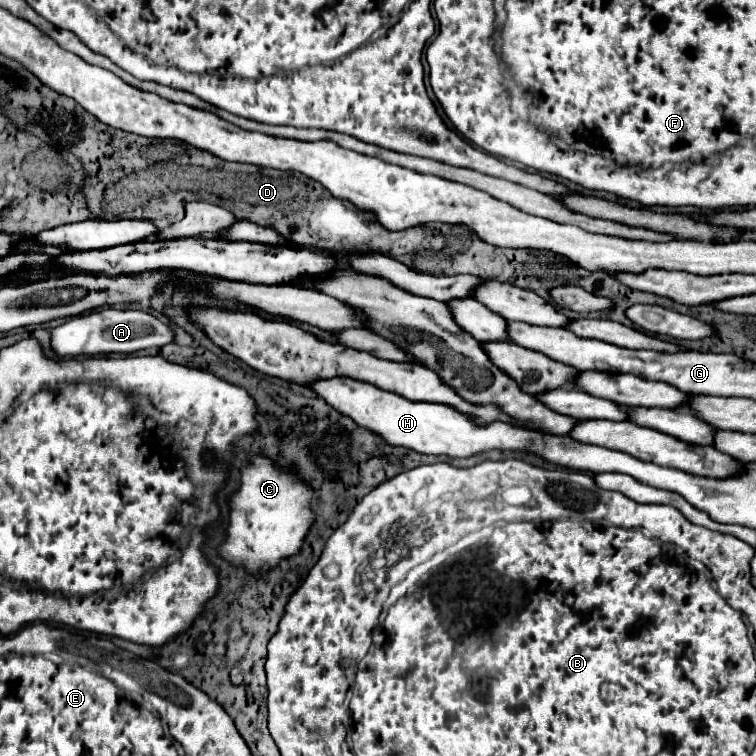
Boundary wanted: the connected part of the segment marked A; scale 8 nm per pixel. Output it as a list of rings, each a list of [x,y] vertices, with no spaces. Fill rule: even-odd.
[[[115,308],[93,310],[87,316],[77,316],[57,328],[51,328],[49,336],[51,336],[51,350],[57,354],[57,358],[65,358],[65,356],[77,358],[81,354],[85,356],[133,354],[137,350],[165,346],[173,342],[173,332],[151,314],[139,310],[115,310]]]

